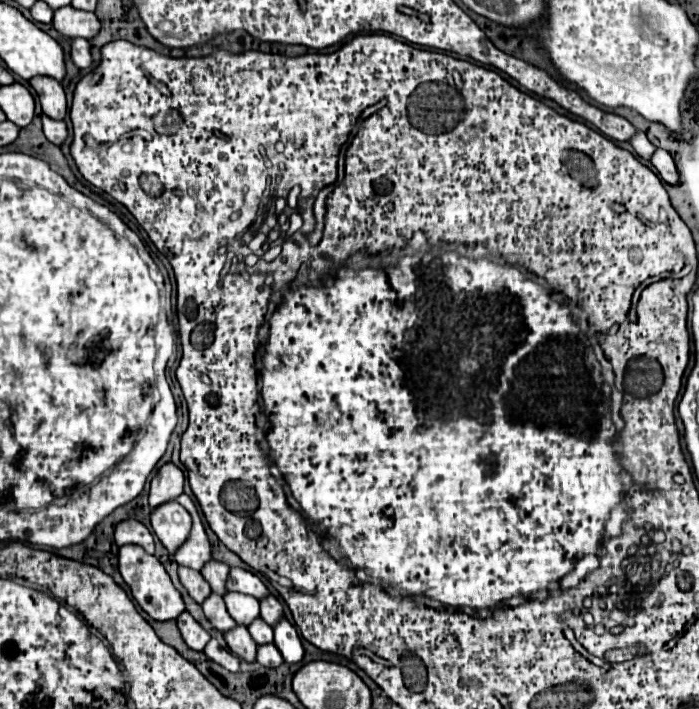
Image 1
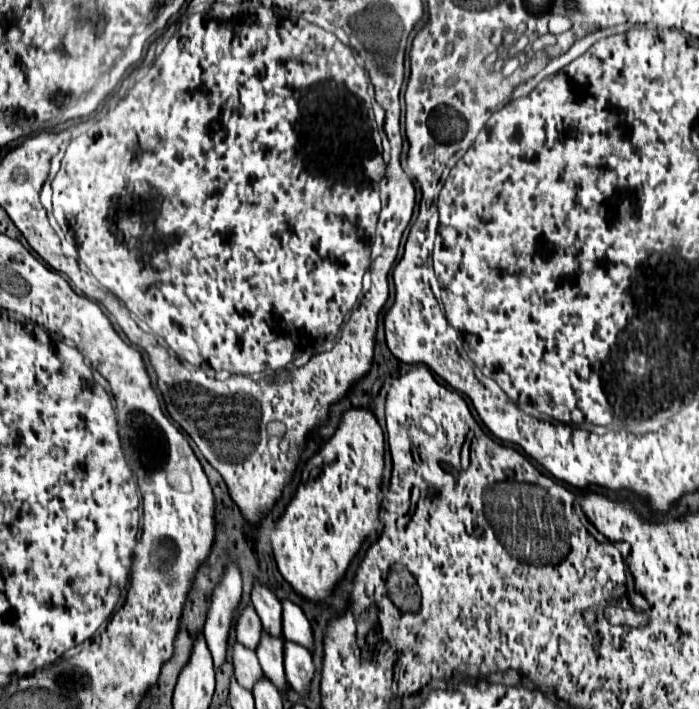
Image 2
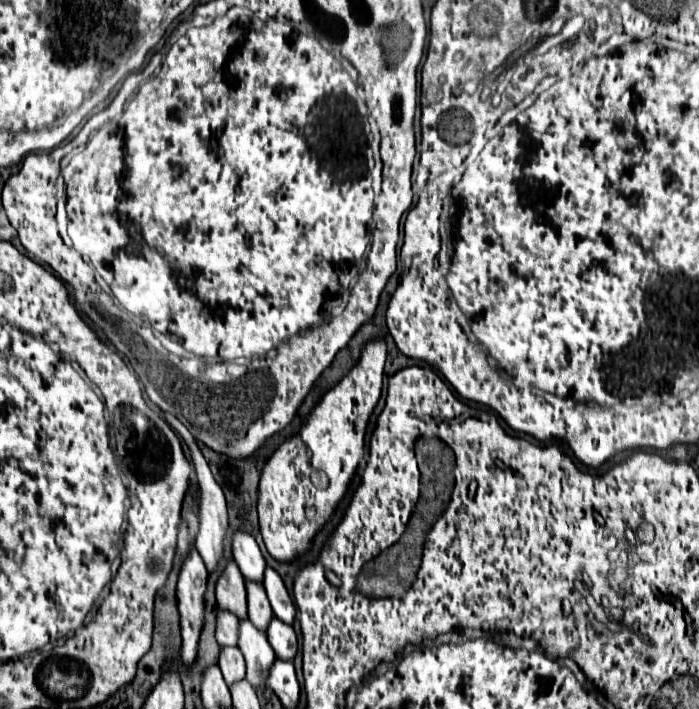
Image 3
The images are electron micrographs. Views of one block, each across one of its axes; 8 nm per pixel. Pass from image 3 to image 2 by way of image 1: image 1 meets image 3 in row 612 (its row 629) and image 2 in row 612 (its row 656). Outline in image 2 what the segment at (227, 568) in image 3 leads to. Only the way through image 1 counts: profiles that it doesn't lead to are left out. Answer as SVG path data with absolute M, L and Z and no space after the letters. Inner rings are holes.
M246 608L238 614L236 620L236 634L238 634L238 642L250 650L256 650L260 644L260 636L262 636L262 624L258 620L258 614L254 612L254 608Z

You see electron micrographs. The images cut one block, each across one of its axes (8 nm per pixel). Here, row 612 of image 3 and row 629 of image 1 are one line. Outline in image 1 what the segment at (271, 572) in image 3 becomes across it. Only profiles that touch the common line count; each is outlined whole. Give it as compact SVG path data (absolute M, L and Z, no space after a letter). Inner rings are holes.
M282 620L274 626L274 644L282 652L286 664L298 664L304 658L300 636L288 620Z

